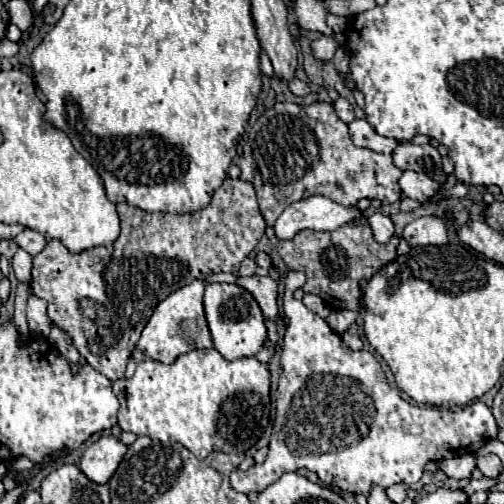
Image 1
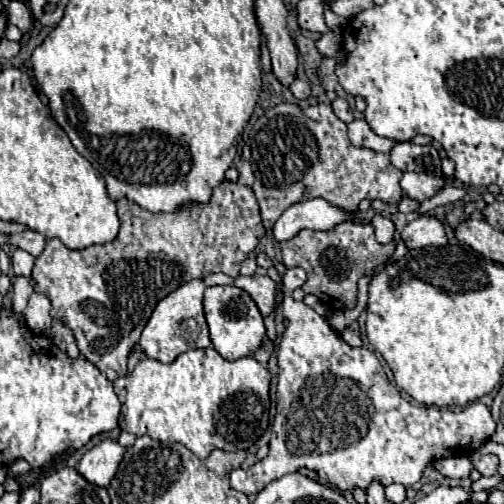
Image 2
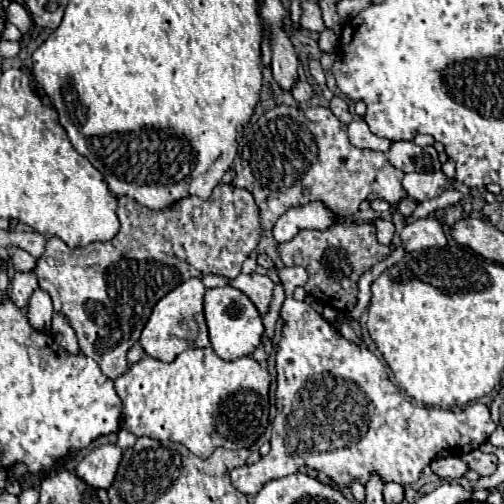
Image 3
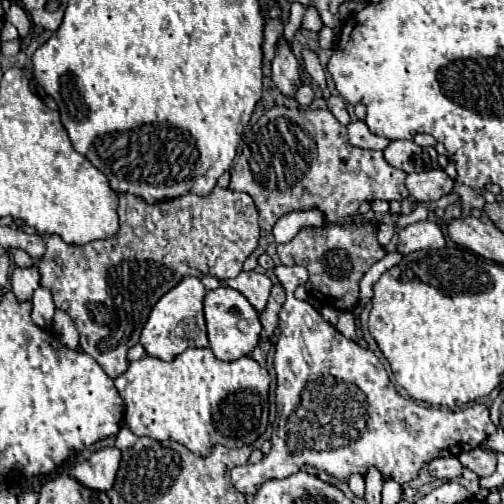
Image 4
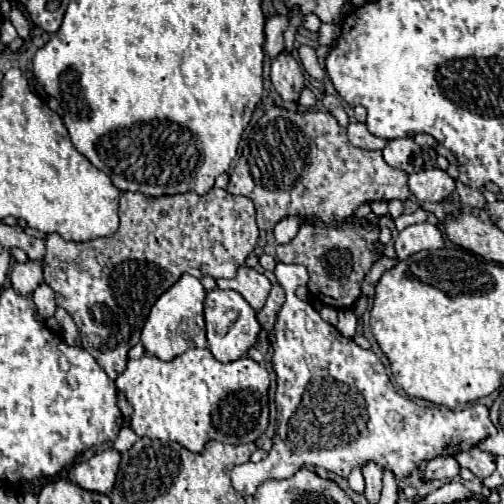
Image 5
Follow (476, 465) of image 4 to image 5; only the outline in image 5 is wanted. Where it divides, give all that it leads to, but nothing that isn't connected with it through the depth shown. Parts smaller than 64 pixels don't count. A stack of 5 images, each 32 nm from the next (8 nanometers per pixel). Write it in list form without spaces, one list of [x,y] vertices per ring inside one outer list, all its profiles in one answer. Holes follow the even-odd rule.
[[[478,446],[476,448],[470,448],[470,450],[464,450],[464,452],[458,452],[456,456],[456,462],[462,466],[462,468],[468,468],[472,474],[476,474],[478,478],[486,478],[494,472],[496,464],[494,464],[494,456],[492,454],[486,454],[482,452]]]

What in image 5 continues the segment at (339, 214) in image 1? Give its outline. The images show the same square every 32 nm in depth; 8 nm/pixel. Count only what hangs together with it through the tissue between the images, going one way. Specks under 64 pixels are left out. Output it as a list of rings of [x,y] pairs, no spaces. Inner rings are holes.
[[[290,216],[290,218],[280,220],[280,222],[276,224],[276,228],[274,228],[276,242],[278,242],[278,244],[288,244],[288,242],[296,236],[298,226],[300,226],[300,218],[296,218],[296,216]]]

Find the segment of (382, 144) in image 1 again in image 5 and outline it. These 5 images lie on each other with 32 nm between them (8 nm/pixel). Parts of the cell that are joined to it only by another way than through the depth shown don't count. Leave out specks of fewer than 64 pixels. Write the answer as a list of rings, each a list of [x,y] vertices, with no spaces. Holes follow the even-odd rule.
[[[354,122],[348,126],[348,138],[354,146],[358,148],[368,148],[368,150],[382,150],[386,146],[388,140],[384,138],[378,138],[374,134],[368,132],[366,124],[360,124],[360,122]]]

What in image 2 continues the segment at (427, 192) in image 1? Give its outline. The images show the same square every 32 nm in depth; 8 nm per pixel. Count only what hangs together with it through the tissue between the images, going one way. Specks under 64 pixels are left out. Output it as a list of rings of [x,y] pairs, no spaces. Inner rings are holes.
[[[406,172],[400,180],[400,186],[408,198],[424,202],[424,200],[436,196],[446,186],[446,178],[444,176],[428,176],[428,174]]]

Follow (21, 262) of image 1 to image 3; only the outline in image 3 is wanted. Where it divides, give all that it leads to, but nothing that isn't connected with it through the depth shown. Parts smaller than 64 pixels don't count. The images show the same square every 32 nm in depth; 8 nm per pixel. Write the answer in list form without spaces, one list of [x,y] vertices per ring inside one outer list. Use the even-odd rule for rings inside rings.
[[[16,248],[16,250],[12,250],[12,266],[14,266],[14,270],[22,270],[22,272],[32,270],[36,266],[36,258],[30,256],[28,252]]]

